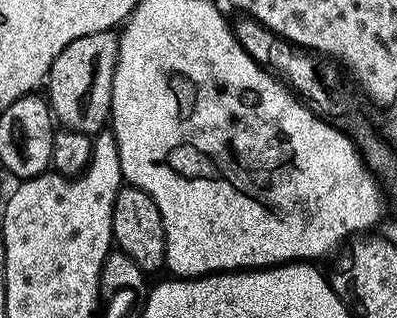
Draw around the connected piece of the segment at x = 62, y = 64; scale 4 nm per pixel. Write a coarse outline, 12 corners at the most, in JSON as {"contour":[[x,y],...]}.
{"contour":[[118,34],[83,35],[49,65],[47,100],[66,130],[111,117]]}

